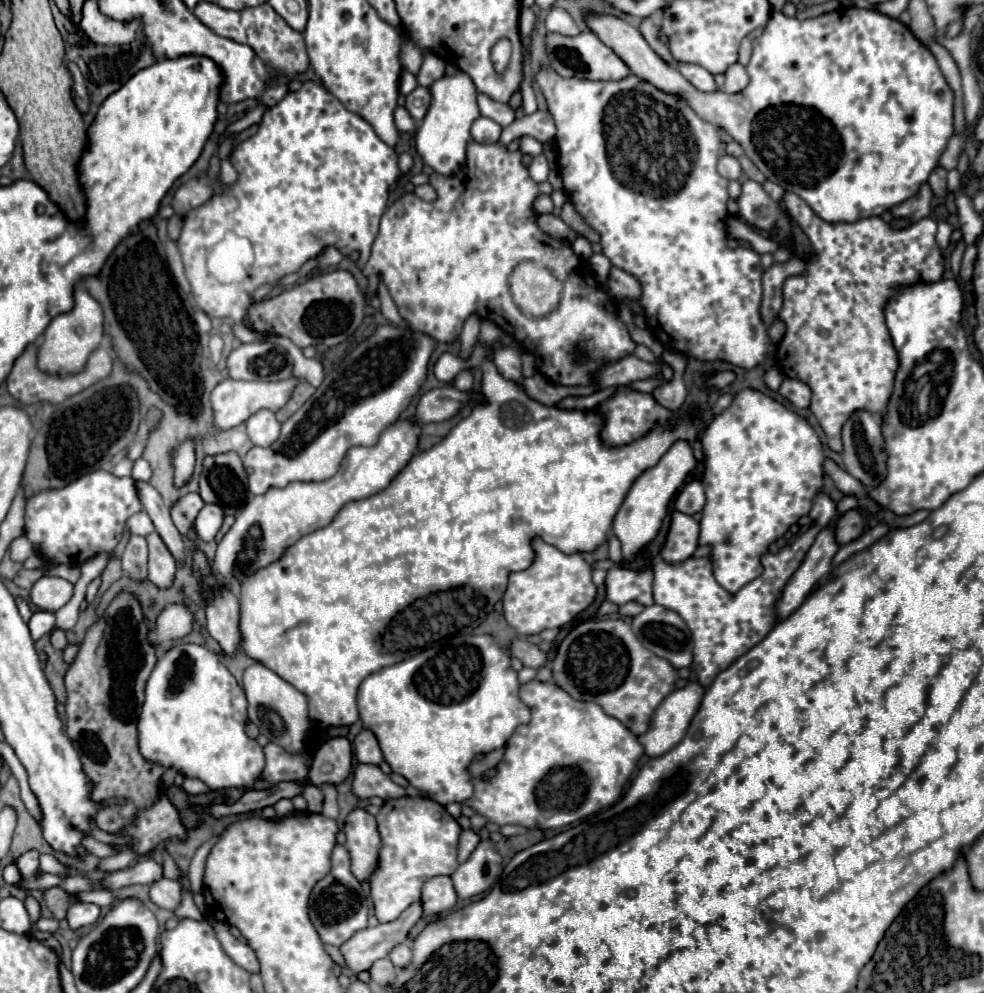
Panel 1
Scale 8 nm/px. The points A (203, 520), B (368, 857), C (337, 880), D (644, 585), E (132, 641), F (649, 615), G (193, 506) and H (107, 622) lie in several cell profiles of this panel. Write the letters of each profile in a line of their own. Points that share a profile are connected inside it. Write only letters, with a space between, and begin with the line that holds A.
A
B
C
D
E H
F
G

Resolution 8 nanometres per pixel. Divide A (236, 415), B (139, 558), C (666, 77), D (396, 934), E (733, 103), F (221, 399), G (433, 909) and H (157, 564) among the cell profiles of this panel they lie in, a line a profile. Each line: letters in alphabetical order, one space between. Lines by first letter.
A F
B
C E
D
G
H

